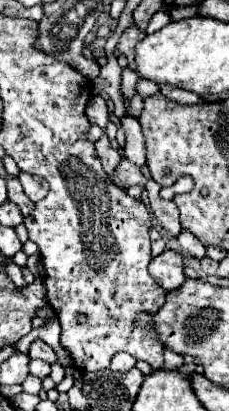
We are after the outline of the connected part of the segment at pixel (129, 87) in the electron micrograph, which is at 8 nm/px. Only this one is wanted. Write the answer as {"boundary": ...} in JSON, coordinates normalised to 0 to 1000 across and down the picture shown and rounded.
{"boundary":[[[563,163],[537,168],[537,197],[528,197],[528,217],[546,236],[581,236],[590,231],[590,202],[598,202],[607,182],[590,173],[572,173]]]}

